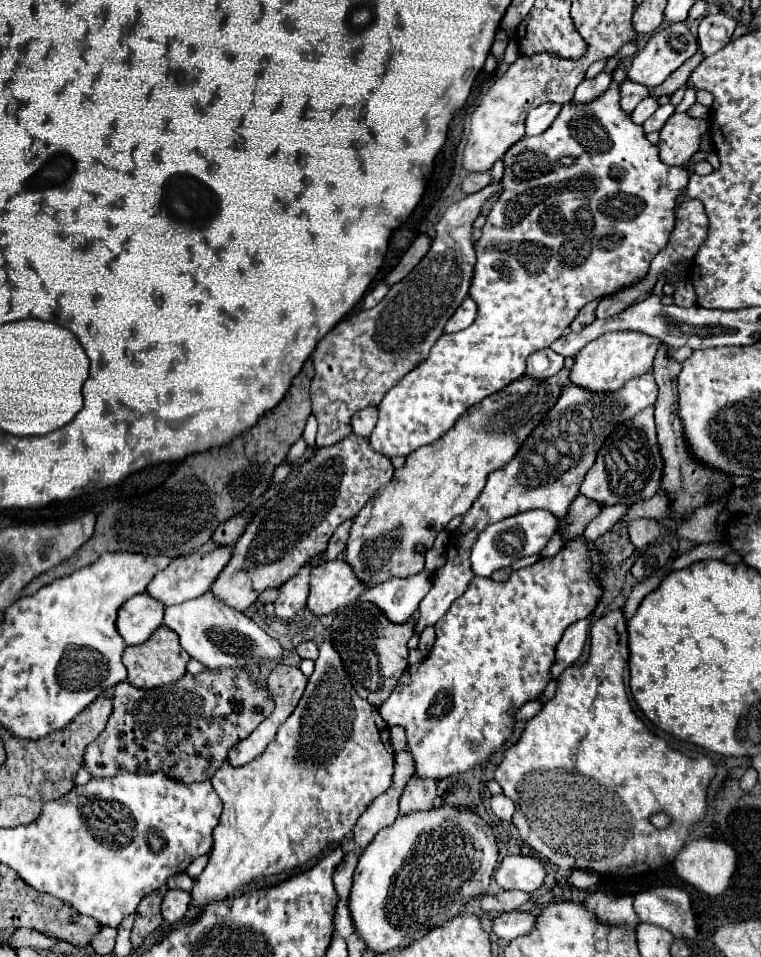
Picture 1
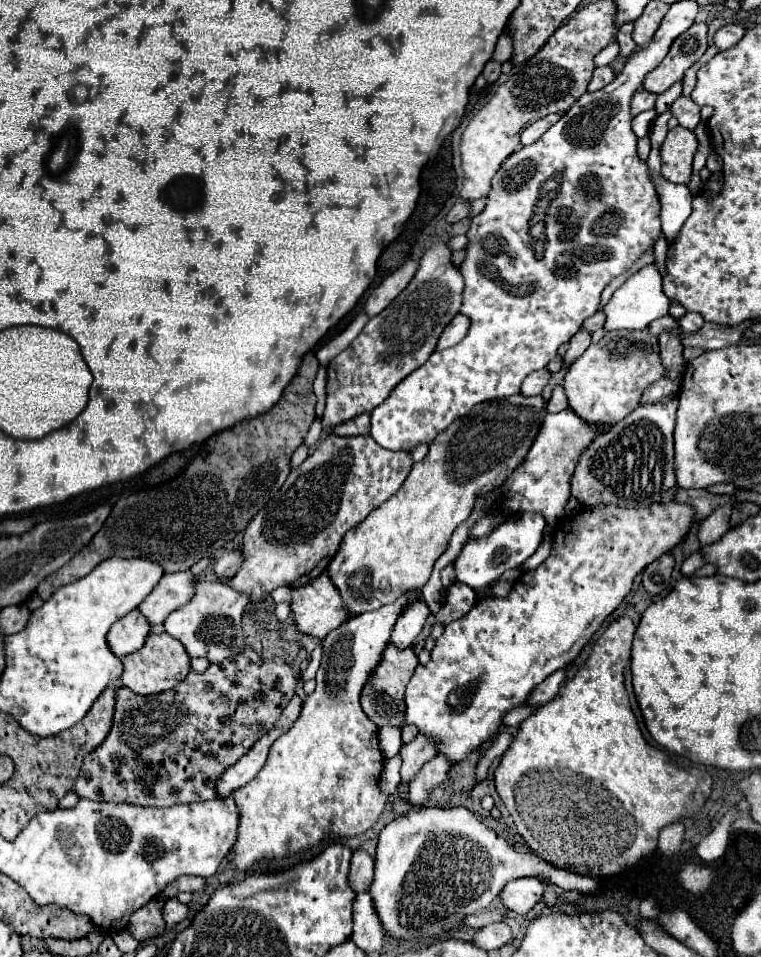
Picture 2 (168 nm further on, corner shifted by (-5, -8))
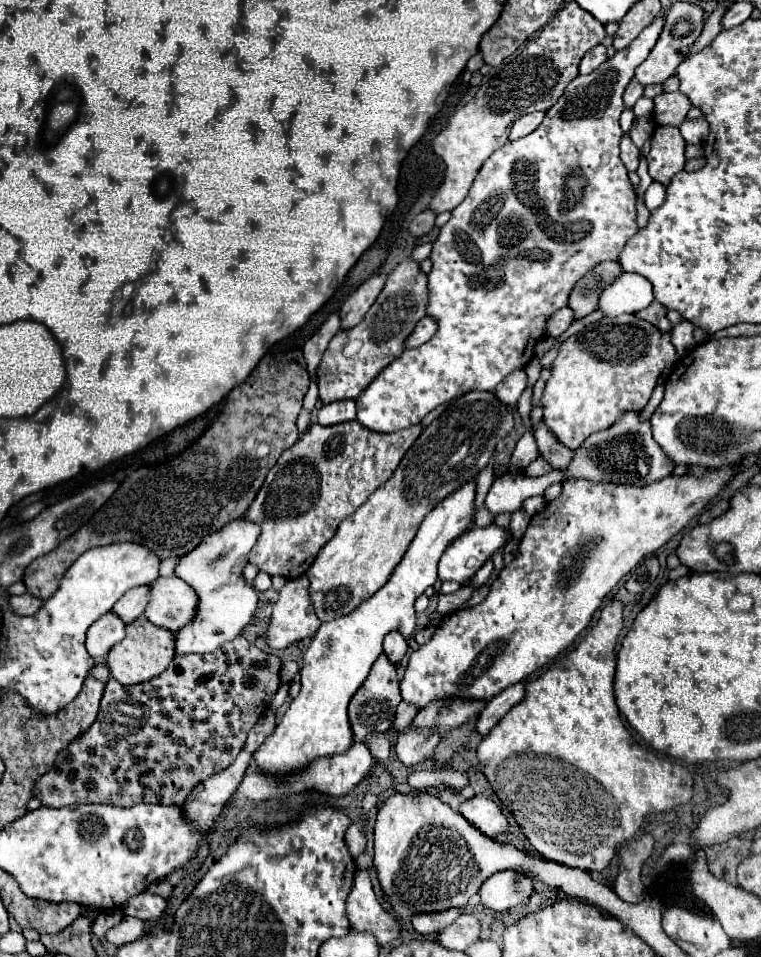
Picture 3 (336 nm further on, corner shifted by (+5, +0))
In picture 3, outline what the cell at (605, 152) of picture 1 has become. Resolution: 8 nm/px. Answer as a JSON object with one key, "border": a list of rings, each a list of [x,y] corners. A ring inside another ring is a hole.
{"border":[[[656,19],[652,25],[648,25],[632,43],[630,47],[618,51],[614,57],[610,57],[608,61],[604,61],[596,71],[592,71],[590,75],[578,75],[570,87],[566,87],[564,95],[558,99],[558,103],[554,103],[554,107],[550,107],[546,111],[544,121],[526,137],[518,139],[518,141],[508,141],[506,145],[502,145],[500,149],[496,149],[486,161],[484,167],[478,171],[466,199],[452,211],[450,221],[440,229],[440,235],[436,237],[436,241],[432,243],[432,253],[430,253],[430,261],[432,261],[432,271],[428,273],[428,307],[426,307],[426,315],[432,317],[438,323],[438,331],[436,335],[426,341],[424,345],[416,347],[416,349],[406,349],[390,367],[386,367],[386,371],[382,371],[382,375],[378,375],[378,379],[374,379],[374,383],[370,383],[370,387],[366,387],[366,391],[362,391],[362,395],[356,399],[356,407],[358,407],[358,421],[378,433],[392,433],[398,429],[406,429],[412,425],[418,425],[432,409],[436,409],[438,405],[454,399],[460,393],[466,393],[470,389],[478,389],[478,391],[492,391],[506,375],[510,375],[512,371],[516,371],[518,367],[526,367],[528,361],[534,357],[534,345],[544,337],[544,329],[546,329],[546,321],[548,317],[566,307],[568,295],[572,291],[572,287],[576,285],[578,279],[582,279],[594,265],[608,261],[608,259],[618,259],[622,247],[626,245],[626,241],[638,231],[636,225],[636,195],[632,189],[632,183],[626,175],[626,167],[620,161],[620,137],[622,137],[622,129],[620,129],[620,115],[626,109],[624,101],[622,101],[622,93],[626,89],[626,85],[630,83],[630,79],[634,77],[636,67],[650,55],[654,43],[658,41],[658,35],[662,31],[664,19]]]}

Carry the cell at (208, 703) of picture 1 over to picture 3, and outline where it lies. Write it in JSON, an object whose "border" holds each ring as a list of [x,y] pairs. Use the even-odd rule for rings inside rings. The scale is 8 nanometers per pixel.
{"border":[[[238,635],[234,641],[226,643],[222,649],[218,649],[214,653],[206,653],[206,655],[174,655],[174,659],[166,667],[166,671],[160,673],[158,677],[150,679],[150,681],[124,687],[116,679],[110,679],[106,683],[104,697],[102,697],[96,721],[92,723],[90,729],[84,731],[84,737],[74,739],[74,743],[70,743],[70,747],[64,747],[58,753],[58,759],[56,759],[54,767],[34,783],[34,797],[40,799],[42,805],[48,805],[48,807],[68,807],[68,805],[80,805],[80,803],[106,803],[106,805],[116,805],[116,807],[134,807],[138,803],[182,805],[186,801],[186,797],[190,795],[190,791],[198,783],[202,783],[210,775],[226,769],[236,759],[236,755],[240,753],[240,749],[242,749],[242,745],[244,745],[244,741],[248,737],[248,731],[262,717],[262,709],[268,707],[270,699],[274,697],[274,693],[280,687],[280,667],[282,667],[282,663],[280,663],[278,657],[266,655],[256,645],[248,643],[242,635]]]}

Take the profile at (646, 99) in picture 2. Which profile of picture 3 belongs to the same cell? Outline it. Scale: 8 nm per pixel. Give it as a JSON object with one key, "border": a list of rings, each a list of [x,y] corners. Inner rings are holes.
{"border":[[[632,79],[632,83],[624,91],[624,103],[626,103],[626,107],[634,107],[634,103],[642,97],[642,91],[644,91],[644,85],[638,83],[636,79]]]}

